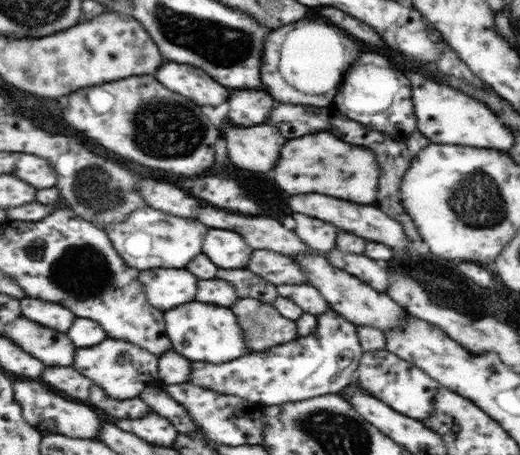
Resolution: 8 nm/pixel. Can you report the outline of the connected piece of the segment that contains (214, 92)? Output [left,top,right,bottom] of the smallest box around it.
[156,62,231,106]

